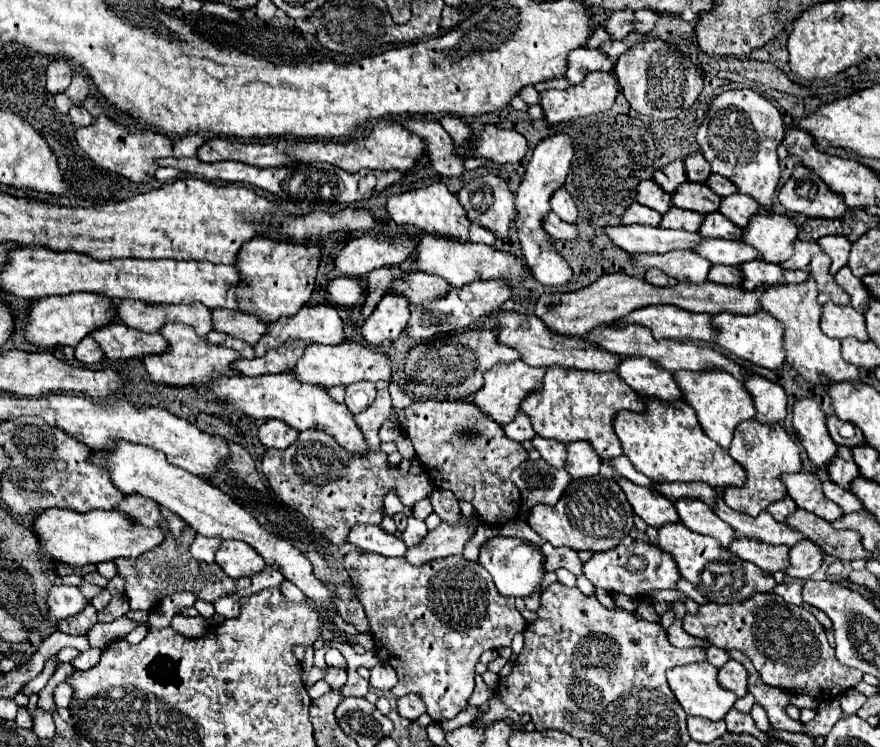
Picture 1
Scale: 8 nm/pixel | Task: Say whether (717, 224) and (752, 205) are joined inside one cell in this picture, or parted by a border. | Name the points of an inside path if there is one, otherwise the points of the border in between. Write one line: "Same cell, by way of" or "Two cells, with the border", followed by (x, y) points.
Two cells, with the border (718, 211), (720, 212), (720, 214), (723, 214), (726, 218), (728, 218), (730, 222), (733, 222), (737, 227), (744, 229)

